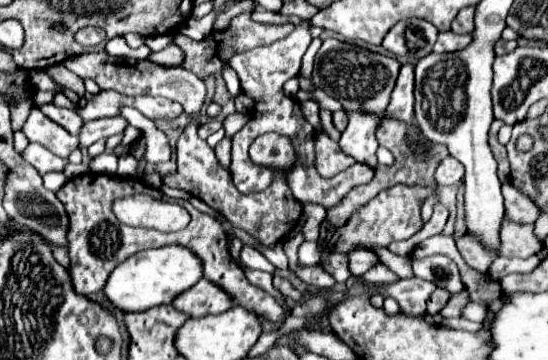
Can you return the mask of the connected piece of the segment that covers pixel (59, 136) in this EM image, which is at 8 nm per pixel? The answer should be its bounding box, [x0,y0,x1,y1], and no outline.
[22,108,78,158]

